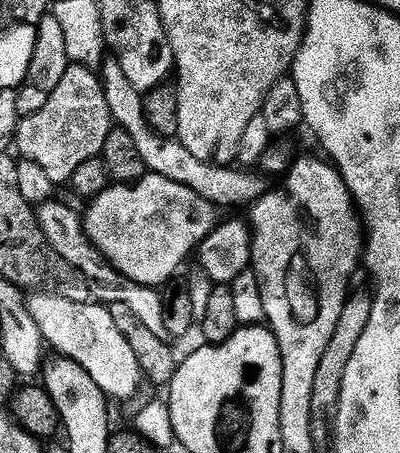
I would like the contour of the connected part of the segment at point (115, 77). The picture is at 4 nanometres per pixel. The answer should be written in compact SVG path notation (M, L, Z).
M107 57L102 60L99 76L110 118L118 128L126 130L134 140L139 157L143 159L148 172L163 175L165 179L172 179L175 183L183 183L201 198L219 207L241 203L252 204L271 187L266 174L245 167L215 165L209 161L201 161L195 158L195 155L192 155L191 151L187 150L187 147L184 147L176 137L161 135L152 130L144 115L142 92L128 82L127 75L124 74L123 67L119 65L116 58Z

